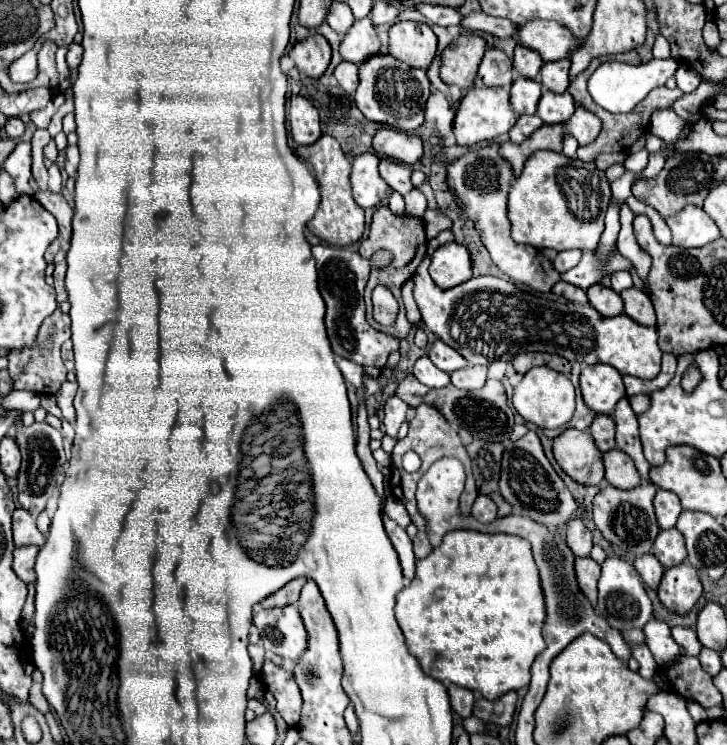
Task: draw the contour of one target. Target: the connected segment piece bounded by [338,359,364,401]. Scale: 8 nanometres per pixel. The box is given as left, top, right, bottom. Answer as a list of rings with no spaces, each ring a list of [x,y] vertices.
[[[340,359],[340,371],[344,375],[346,381],[350,381],[356,389],[358,389],[358,397],[360,401],[364,399],[364,387],[362,387],[362,377],[364,377],[364,369],[358,363],[352,363],[350,359]]]

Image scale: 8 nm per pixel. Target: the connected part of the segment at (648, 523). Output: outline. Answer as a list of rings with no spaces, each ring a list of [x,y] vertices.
[[[642,483],[630,491],[622,491],[612,485],[606,485],[606,489],[602,489],[594,497],[594,523],[598,531],[604,535],[604,539],[634,557],[650,553],[654,539],[660,531],[652,507],[654,495],[656,495],[656,487],[652,483]]]

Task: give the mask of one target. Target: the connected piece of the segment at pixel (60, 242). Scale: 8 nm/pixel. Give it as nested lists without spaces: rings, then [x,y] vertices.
[[[38,191],[34,195],[34,199],[38,199],[38,203],[48,209],[56,219],[58,219],[58,227],[60,227],[60,233],[58,233],[58,239],[48,247],[46,251],[46,261],[52,263],[54,255],[60,251],[60,249],[66,249],[68,243],[70,243],[70,221],[72,221],[72,215],[74,215],[74,209],[68,205],[68,201],[64,199],[62,193],[52,193],[52,191]]]

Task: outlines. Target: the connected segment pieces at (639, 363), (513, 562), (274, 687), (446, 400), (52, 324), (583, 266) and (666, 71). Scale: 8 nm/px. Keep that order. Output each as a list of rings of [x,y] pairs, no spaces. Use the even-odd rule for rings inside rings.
[[[424,257],[416,272],[412,276],[414,281],[414,299],[422,313],[424,325],[438,335],[446,345],[454,347],[468,363],[472,365],[490,365],[496,359],[510,361],[514,355],[530,353],[530,351],[546,351],[566,357],[568,361],[580,363],[608,363],[620,371],[620,375],[634,375],[640,379],[654,379],[660,373],[660,357],[662,351],[658,347],[658,335],[654,327],[644,327],[634,323],[628,315],[604,317],[590,305],[576,305],[570,301],[552,301],[534,293],[526,293],[518,289],[512,281],[490,277],[490,275],[476,275],[466,283],[460,283],[452,289],[440,289],[429,274],[431,258]]]
[[[450,531],[442,545],[416,563],[416,577],[396,597],[396,619],[410,653],[420,659],[426,675],[478,691],[492,701],[530,683],[530,665],[546,649],[542,639],[544,597],[530,543],[516,535],[486,535],[478,531]]]
[[[266,659],[262,665],[262,683],[276,697],[276,711],[282,715],[282,719],[290,727],[296,727],[296,723],[300,721],[302,697],[294,681],[294,673]]]
[[[408,375],[398,385],[396,395],[402,397],[410,407],[418,407],[420,403],[428,403],[428,405],[436,407],[450,425],[454,425],[458,429],[466,429],[474,437],[484,439],[484,441],[500,441],[500,443],[506,441],[510,437],[510,431],[514,425],[514,415],[506,403],[504,385],[496,379],[488,379],[480,391],[462,391],[452,385],[446,385],[442,389],[428,389],[422,383],[418,383],[418,379],[414,379],[414,375]]]
[[[60,311],[54,315],[54,317],[48,317],[42,325],[40,325],[40,331],[38,331],[38,337],[36,337],[36,343],[32,347],[22,347],[22,349],[16,349],[16,351],[10,351],[8,355],[8,371],[10,371],[10,377],[14,381],[14,389],[32,389],[36,393],[56,393],[60,389],[60,385],[66,381],[66,367],[60,359],[60,345],[70,337],[70,323],[68,323],[68,317],[62,315]],[[30,361],[38,361],[34,367],[32,367],[32,381],[28,379],[28,375],[24,373],[26,365]]]
[[[586,251],[576,267],[562,273],[562,281],[572,283],[580,289],[588,289],[590,285],[600,283],[604,277],[616,273],[616,271],[630,271],[632,263],[618,251],[612,251],[610,255],[600,255],[598,251]]]
[[[650,59],[648,63],[630,65],[622,61],[606,61],[602,63],[588,81],[588,93],[592,95],[594,103],[604,107],[610,113],[628,113],[632,111],[652,89],[662,87],[678,69],[674,59]]]

